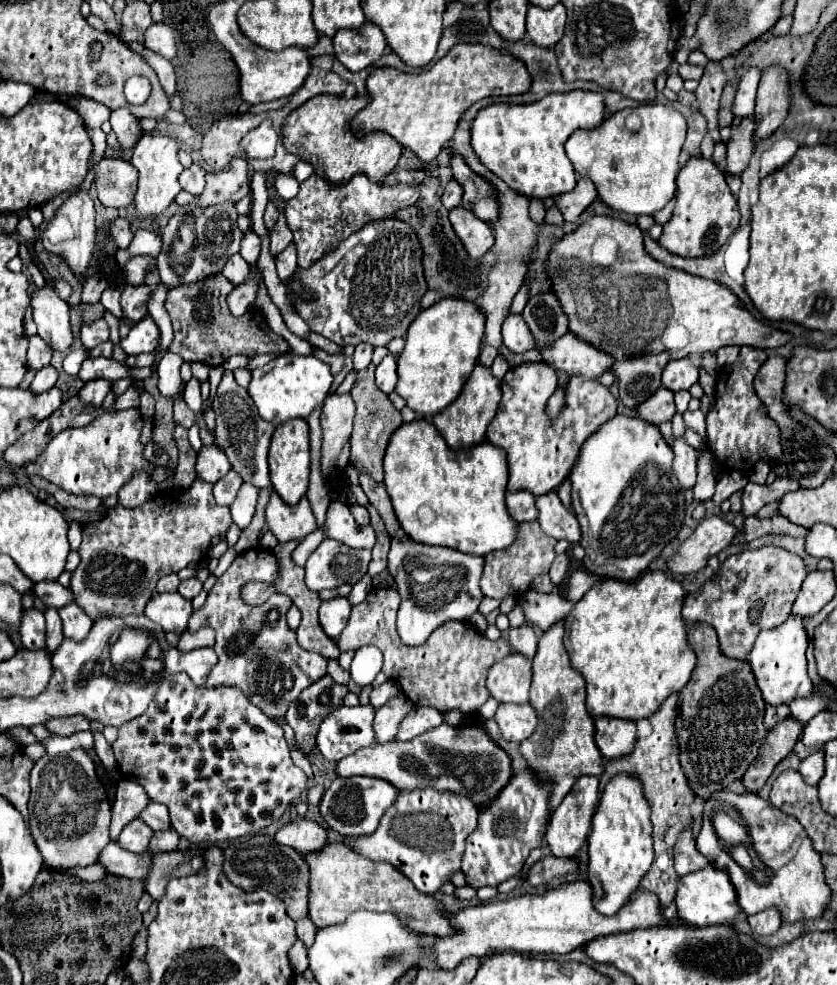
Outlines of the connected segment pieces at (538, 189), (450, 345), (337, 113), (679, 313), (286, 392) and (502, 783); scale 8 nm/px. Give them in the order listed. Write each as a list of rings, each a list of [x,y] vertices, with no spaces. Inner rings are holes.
[[[589,90],[549,94],[533,104],[491,104],[473,120],[471,146],[479,160],[513,190],[529,198],[559,196],[571,192],[577,184],[573,164],[563,150],[565,140],[579,128],[597,128],[603,122],[603,116],[603,96]]]
[[[443,298],[433,306],[421,310],[407,330],[405,348],[397,360],[399,382],[395,392],[419,416],[435,416],[447,408],[461,392],[481,352],[483,340],[483,312],[467,300]]]
[[[319,94],[307,104],[293,110],[283,128],[283,142],[285,148],[291,154],[301,156],[305,162],[311,162],[315,172],[319,176],[327,176],[331,182],[345,182],[355,172],[363,172],[371,176],[371,180],[381,182],[383,176],[387,176],[401,158],[401,144],[385,134],[385,132],[369,132],[363,138],[357,138],[349,130],[351,118],[361,110],[361,106],[367,106],[371,96],[355,96],[347,100],[345,96],[333,96],[333,94]]]
[[[593,216],[585,224],[581,224],[575,232],[563,236],[563,240],[559,240],[553,252],[549,254],[547,272],[553,280],[553,290],[563,302],[563,308],[569,316],[569,330],[575,332],[577,336],[583,336],[597,348],[603,348],[605,352],[615,356],[615,360],[627,360],[631,356],[641,356],[641,354],[659,354],[661,350],[671,354],[672,359],[681,359],[693,352],[701,352],[701,354],[717,352],[719,348],[731,344],[767,350],[767,348],[785,346],[793,340],[793,334],[783,330],[773,330],[771,326],[755,320],[727,286],[717,284],[715,280],[693,276],[677,268],[667,268],[657,260],[653,260],[643,246],[643,234],[639,226],[609,216]],[[601,234],[611,236],[621,250],[621,260],[617,260],[615,266],[609,270],[593,266],[589,256],[593,240]]]
[[[293,352],[273,358],[263,368],[253,370],[251,376],[253,380],[249,384],[249,394],[259,414],[273,424],[281,424],[291,418],[309,418],[309,414],[327,400],[333,384],[333,374],[329,364],[313,356],[299,356]]]
[[[441,724],[439,728],[425,732],[423,736],[417,736],[409,742],[395,740],[387,744],[377,744],[375,748],[361,748],[359,752],[347,756],[347,760],[339,760],[335,772],[345,778],[357,774],[383,778],[399,790],[429,786],[437,792],[465,794],[475,806],[487,806],[489,802],[493,802],[513,776],[511,758],[491,740],[487,730],[479,724]]]

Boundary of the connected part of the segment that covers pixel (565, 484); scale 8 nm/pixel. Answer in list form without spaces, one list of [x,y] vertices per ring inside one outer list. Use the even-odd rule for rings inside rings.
[[[565,479],[555,490],[562,501],[563,505],[567,508],[571,506],[571,482]]]

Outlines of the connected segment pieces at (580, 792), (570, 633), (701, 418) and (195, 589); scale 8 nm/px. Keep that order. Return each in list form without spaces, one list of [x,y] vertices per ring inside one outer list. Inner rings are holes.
[[[583,776],[583,778],[579,778],[577,784],[575,784],[575,788],[557,806],[557,810],[553,812],[551,822],[549,822],[549,828],[547,828],[547,834],[545,834],[545,842],[551,848],[553,856],[573,858],[581,850],[581,846],[587,840],[589,828],[591,828],[591,818],[593,818],[597,800],[599,800],[599,780],[595,776]]]
[[[663,570],[643,572],[635,582],[607,578],[595,584],[571,610],[567,618],[565,648],[569,652],[573,668],[577,668],[587,682],[587,710],[591,716],[613,716],[613,718],[651,718],[659,706],[673,692],[689,682],[695,670],[697,656],[687,642],[687,628],[681,616],[685,602],[683,586]]]
[[[695,410],[695,412],[685,412],[683,414],[683,420],[685,420],[685,426],[687,428],[691,428],[691,430],[695,430],[699,436],[701,436],[701,440],[705,442],[707,438],[707,432],[705,432],[705,414],[701,412],[701,410]]]
[[[187,578],[187,580],[181,580],[179,594],[185,596],[185,598],[189,598],[189,600],[193,600],[201,592],[201,588],[203,588],[203,584],[197,578]]]

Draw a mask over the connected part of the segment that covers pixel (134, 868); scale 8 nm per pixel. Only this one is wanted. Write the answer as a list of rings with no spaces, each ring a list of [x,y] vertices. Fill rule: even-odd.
[[[111,842],[103,850],[103,856],[99,858],[99,862],[105,864],[109,874],[115,872],[129,880],[137,880],[137,882],[145,884],[153,870],[153,852],[145,850],[141,854],[133,854],[133,852],[123,850],[117,842]]]

